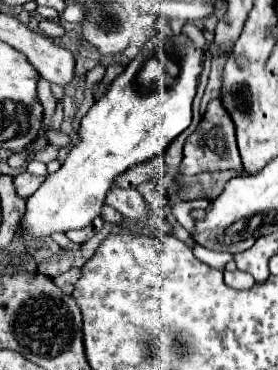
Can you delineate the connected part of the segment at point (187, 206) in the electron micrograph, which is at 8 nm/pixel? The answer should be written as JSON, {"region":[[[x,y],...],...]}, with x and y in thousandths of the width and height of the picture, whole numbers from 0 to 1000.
{"region":[[[709,538],[709,543],[665,543],[637,549],[622,557],[619,576],[637,597],[665,616],[687,635],[701,624],[701,597],[680,586],[680,570],[701,559],[752,559],[759,538]]]}

